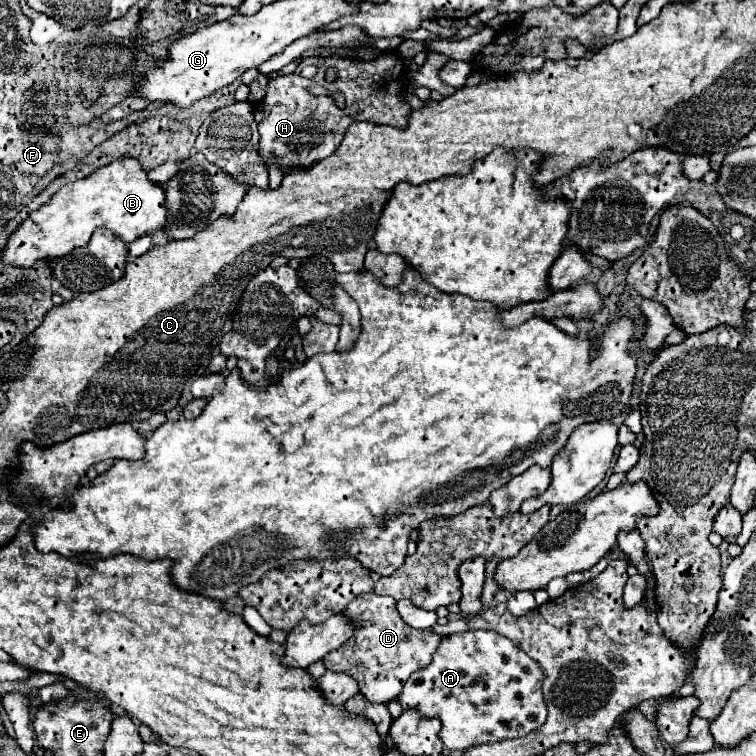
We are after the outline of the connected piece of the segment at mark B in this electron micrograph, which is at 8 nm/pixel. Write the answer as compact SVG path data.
M117 159L99 167L89 177L63 185L49 203L33 211L9 237L3 261L9 265L31 267L37 259L55 259L89 243L95 227L111 229L121 241L131 243L147 233L165 229L165 189L149 181L137 159Z

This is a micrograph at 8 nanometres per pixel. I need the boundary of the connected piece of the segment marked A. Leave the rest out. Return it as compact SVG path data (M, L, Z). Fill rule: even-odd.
M465 631L443 637L439 649L433 655L431 665L409 677L399 695L399 701L403 709L419 707L425 717L437 715L443 723L439 737L445 743L445 747L449 747L451 751L469 749L479 743L523 737L541 727L547 719L547 705L543 701L541 683L543 673L539 665L523 651L519 651L509 639L493 631Z

